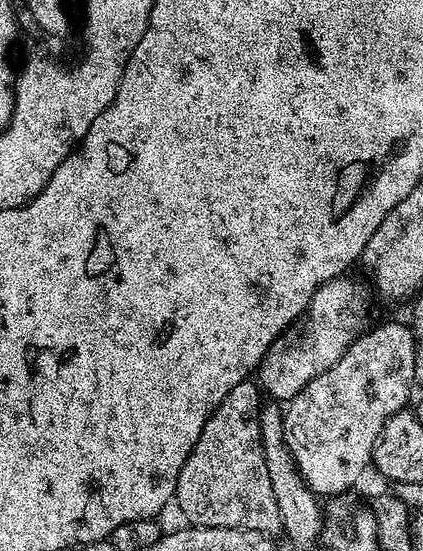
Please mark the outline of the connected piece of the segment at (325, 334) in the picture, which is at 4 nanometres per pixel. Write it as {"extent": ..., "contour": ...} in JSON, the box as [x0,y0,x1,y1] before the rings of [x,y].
{"extent":[257,278,368,401],"contour":[[[347,278],[330,279],[321,285],[302,315],[269,345],[257,368],[257,383],[266,394],[267,391],[271,394],[268,396],[272,400],[289,401],[297,397],[313,377],[321,377],[321,373],[333,369],[368,326],[367,291],[357,280]]]}

